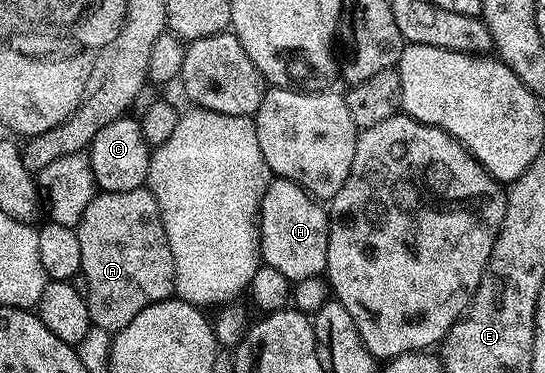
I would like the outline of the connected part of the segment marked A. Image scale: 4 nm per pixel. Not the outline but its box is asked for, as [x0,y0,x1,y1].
[76,189,175,332]

